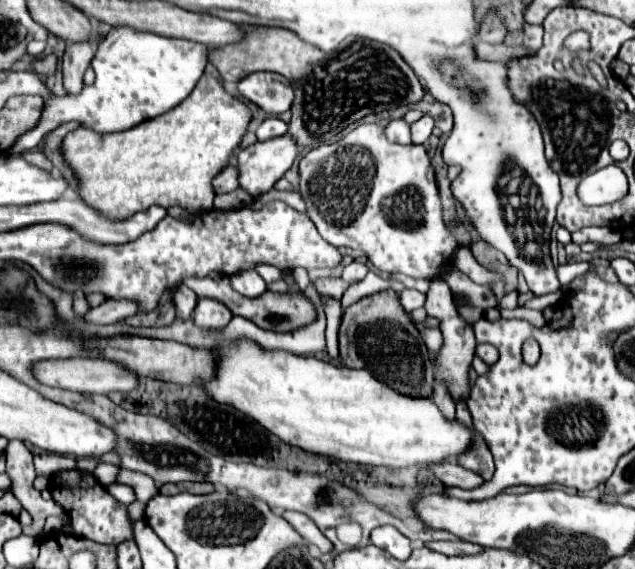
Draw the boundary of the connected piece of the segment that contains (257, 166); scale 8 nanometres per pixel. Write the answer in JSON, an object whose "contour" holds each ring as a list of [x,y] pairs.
{"contour":[[[290,134],[272,138],[268,142],[256,142],[242,148],[238,154],[238,182],[252,198],[268,192],[296,160],[298,146]]]}

